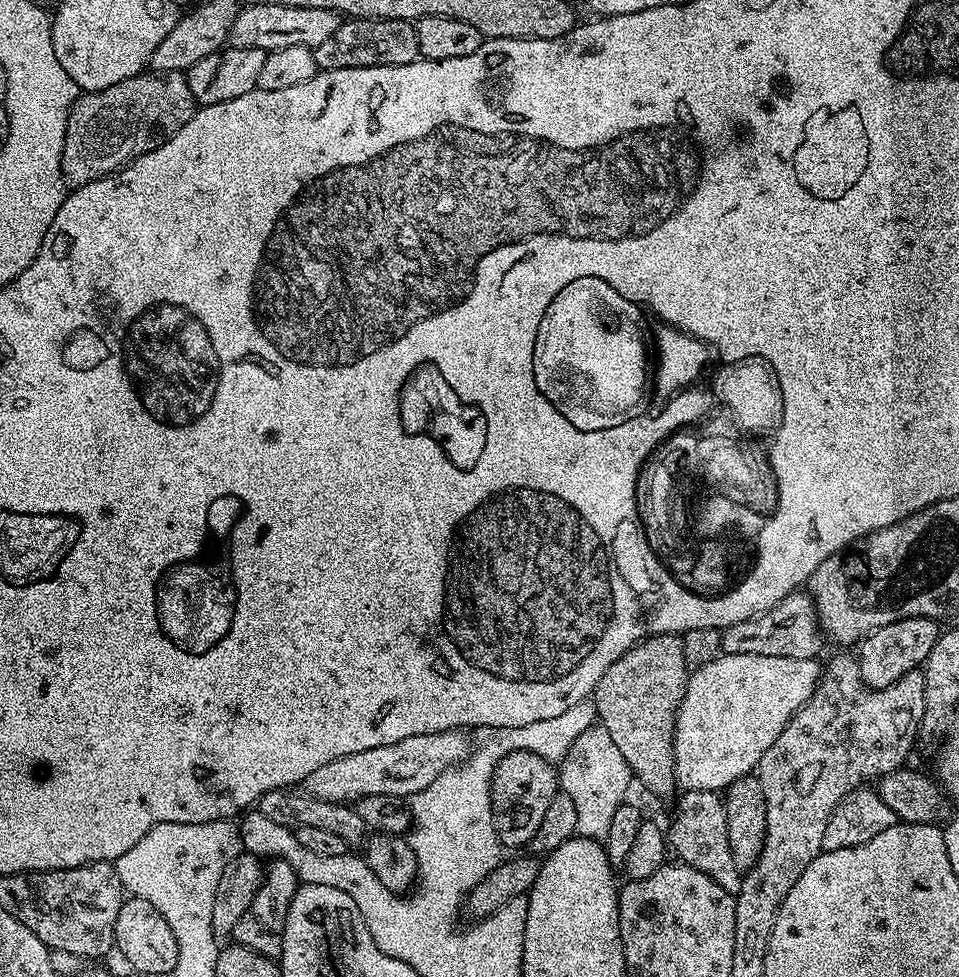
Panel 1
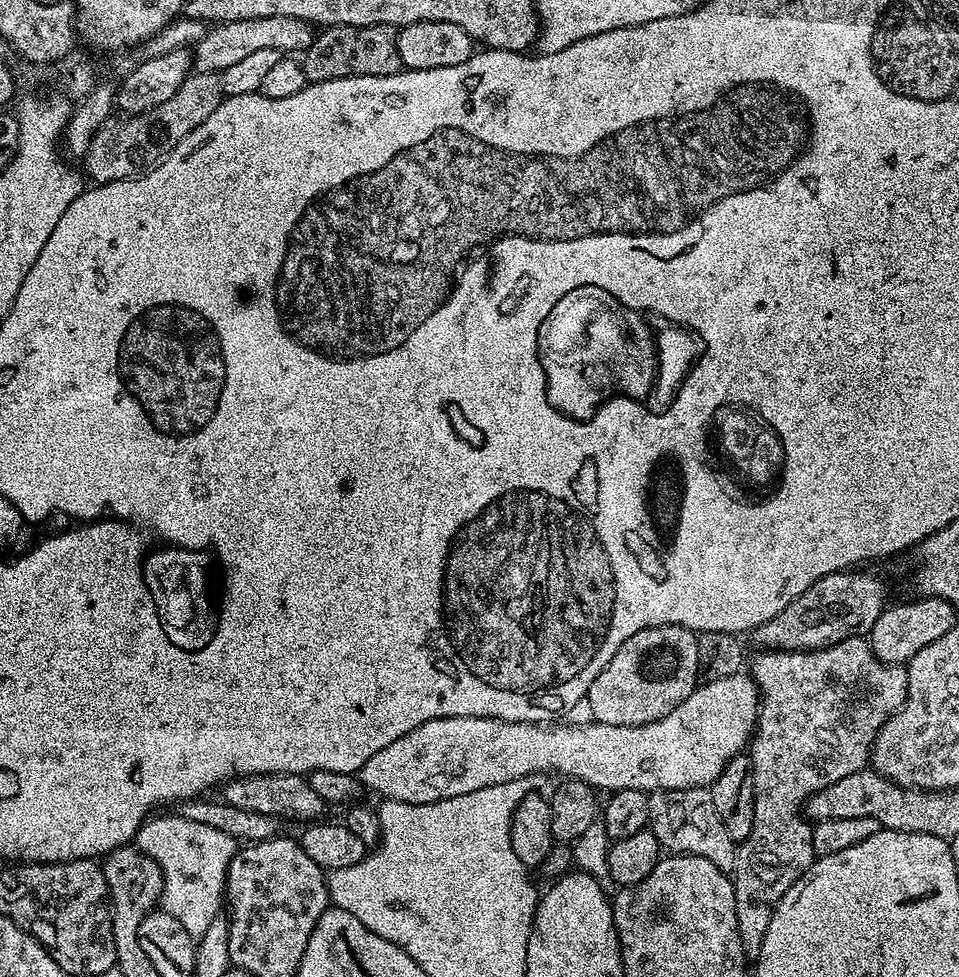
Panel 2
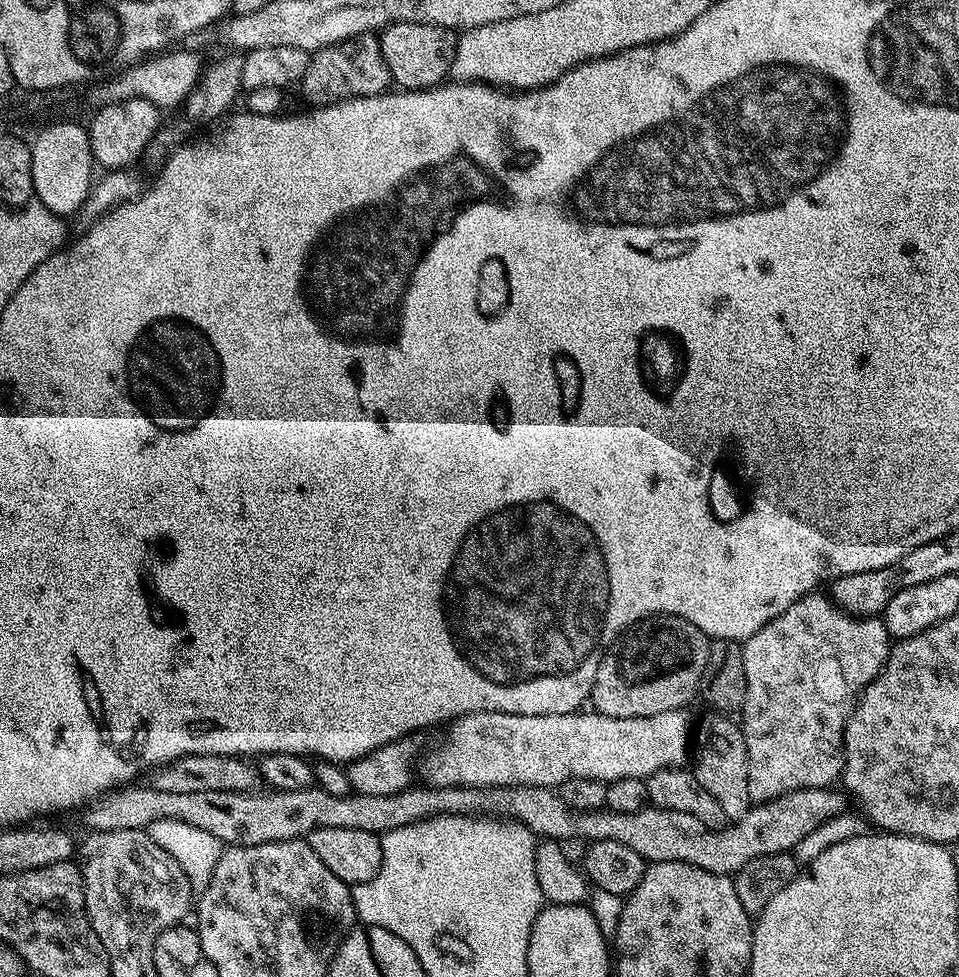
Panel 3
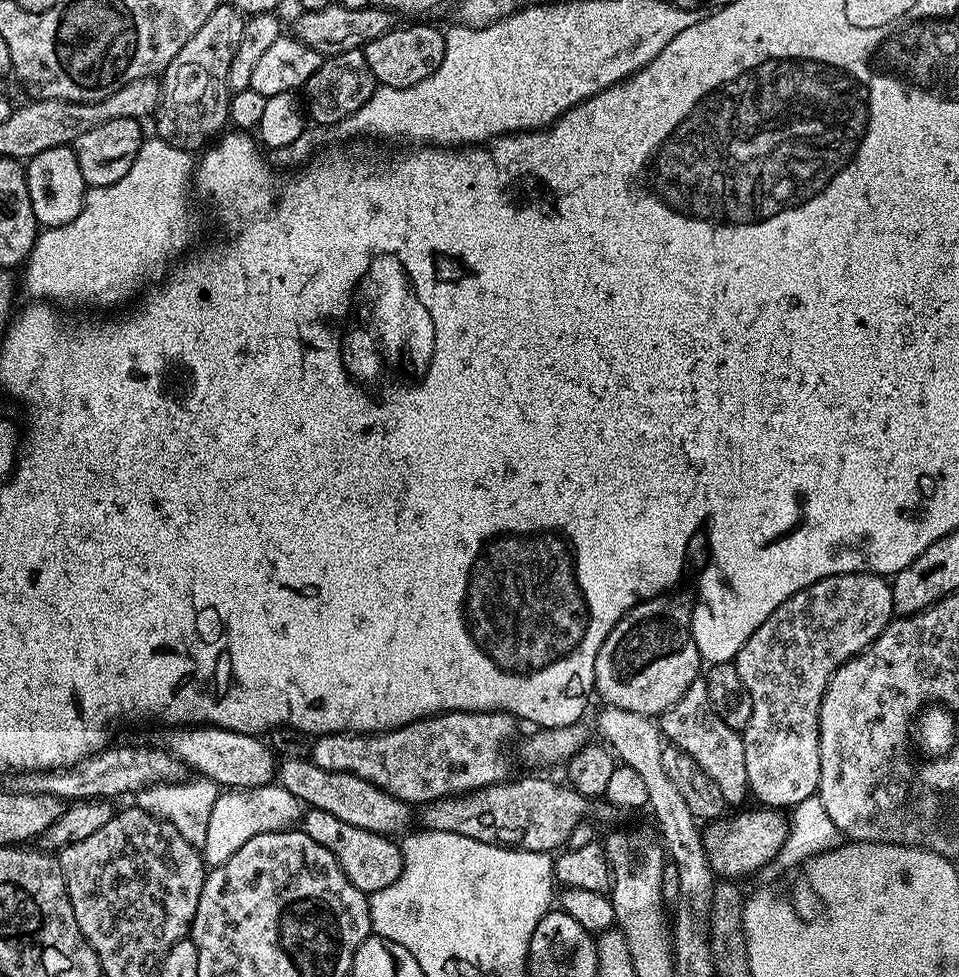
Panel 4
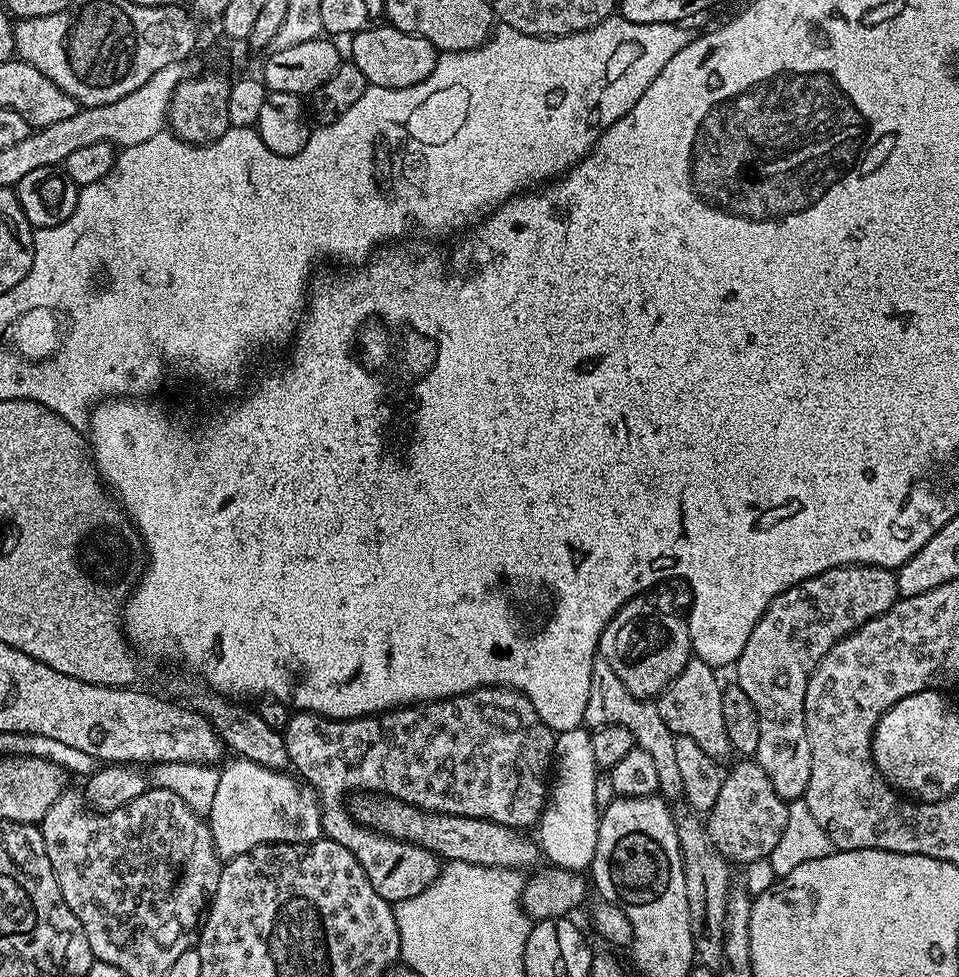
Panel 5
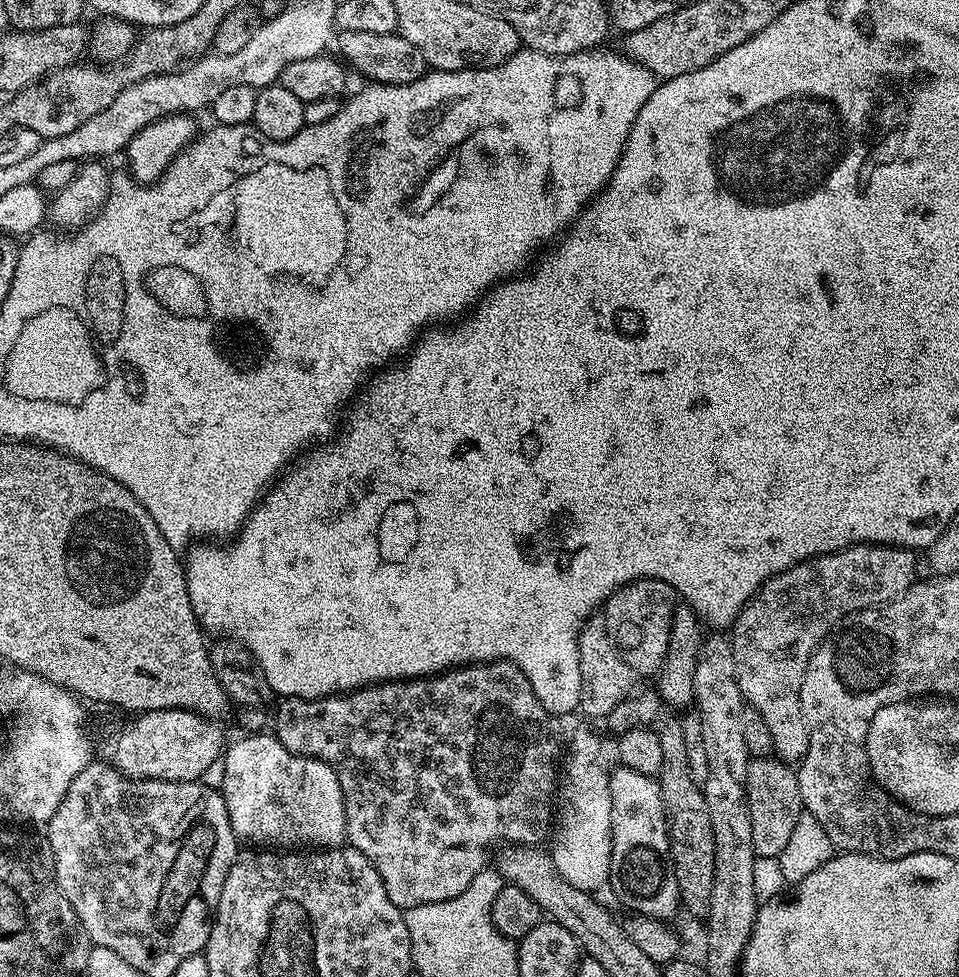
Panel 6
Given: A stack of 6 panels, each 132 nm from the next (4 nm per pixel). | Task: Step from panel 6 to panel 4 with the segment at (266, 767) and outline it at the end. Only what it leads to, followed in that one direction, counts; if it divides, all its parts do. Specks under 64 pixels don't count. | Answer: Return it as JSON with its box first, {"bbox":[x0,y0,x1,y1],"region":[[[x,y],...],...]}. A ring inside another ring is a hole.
{"bbox":[202,782,302,866],"region":[[[276,782],[257,788],[233,788],[221,791],[220,797],[214,802],[214,810],[210,810],[210,822],[206,826],[206,842],[202,845],[205,865],[215,866],[226,862],[226,858],[230,858],[230,854],[234,854],[238,846],[246,846],[246,842],[254,838],[254,834],[283,832],[291,829],[295,825],[292,823],[299,818],[300,811],[302,811],[300,801],[294,798],[294,794],[290,794],[290,790],[281,788]]]}

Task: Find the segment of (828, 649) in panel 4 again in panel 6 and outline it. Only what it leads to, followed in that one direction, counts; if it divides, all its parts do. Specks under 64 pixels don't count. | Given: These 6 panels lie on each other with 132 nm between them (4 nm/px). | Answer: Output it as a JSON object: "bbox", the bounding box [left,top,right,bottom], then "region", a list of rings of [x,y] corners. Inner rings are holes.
{"bbox":[730,544,918,765],"region":[[[851,544],[837,552],[812,556],[770,577],[736,615],[736,621],[730,626],[730,639],[740,693],[754,710],[758,710],[758,714],[762,714],[766,727],[770,729],[770,738],[774,738],[773,753],[785,764],[795,765],[806,754],[808,731],[802,718],[800,691],[812,653],[820,641],[826,639],[828,633],[851,612],[888,604],[915,584],[918,579],[916,556],[913,549],[895,548],[893,544]]]}

